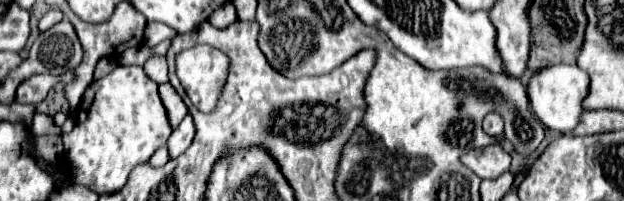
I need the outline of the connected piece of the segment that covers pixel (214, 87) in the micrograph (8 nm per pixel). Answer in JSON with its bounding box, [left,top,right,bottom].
[176,46,229,112]

